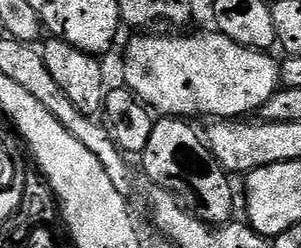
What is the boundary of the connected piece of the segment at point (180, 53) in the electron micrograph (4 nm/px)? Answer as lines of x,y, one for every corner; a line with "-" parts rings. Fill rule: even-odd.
215,29
209,31
200,31
197,35
184,35
188,33
172,33
176,35
152,35
156,33
136,33
132,40
124,47
124,79
123,86
129,91
133,91
141,103
153,112
159,113
164,117
175,117
177,119
186,119
189,121
197,121
196,119
204,118
204,121
236,121
241,117
248,117
251,111
259,112
265,105
266,101
270,101
270,97
281,86
280,68
277,60
271,59
268,51
255,51
253,47
243,47
234,41
230,41
230,37
220,34

